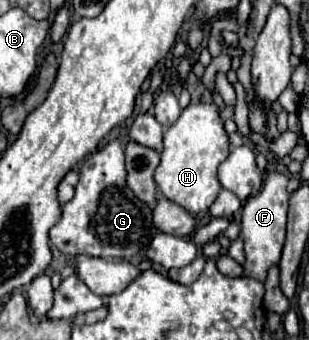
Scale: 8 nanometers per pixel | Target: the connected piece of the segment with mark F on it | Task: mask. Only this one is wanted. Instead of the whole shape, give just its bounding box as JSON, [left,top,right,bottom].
[241,173,289,279]

